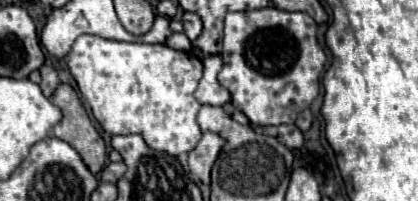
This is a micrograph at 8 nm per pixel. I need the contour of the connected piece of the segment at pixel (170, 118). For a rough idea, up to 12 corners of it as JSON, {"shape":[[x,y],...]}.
{"shape":[[80,35],[66,63],[106,133],[200,141],[202,61]]}

